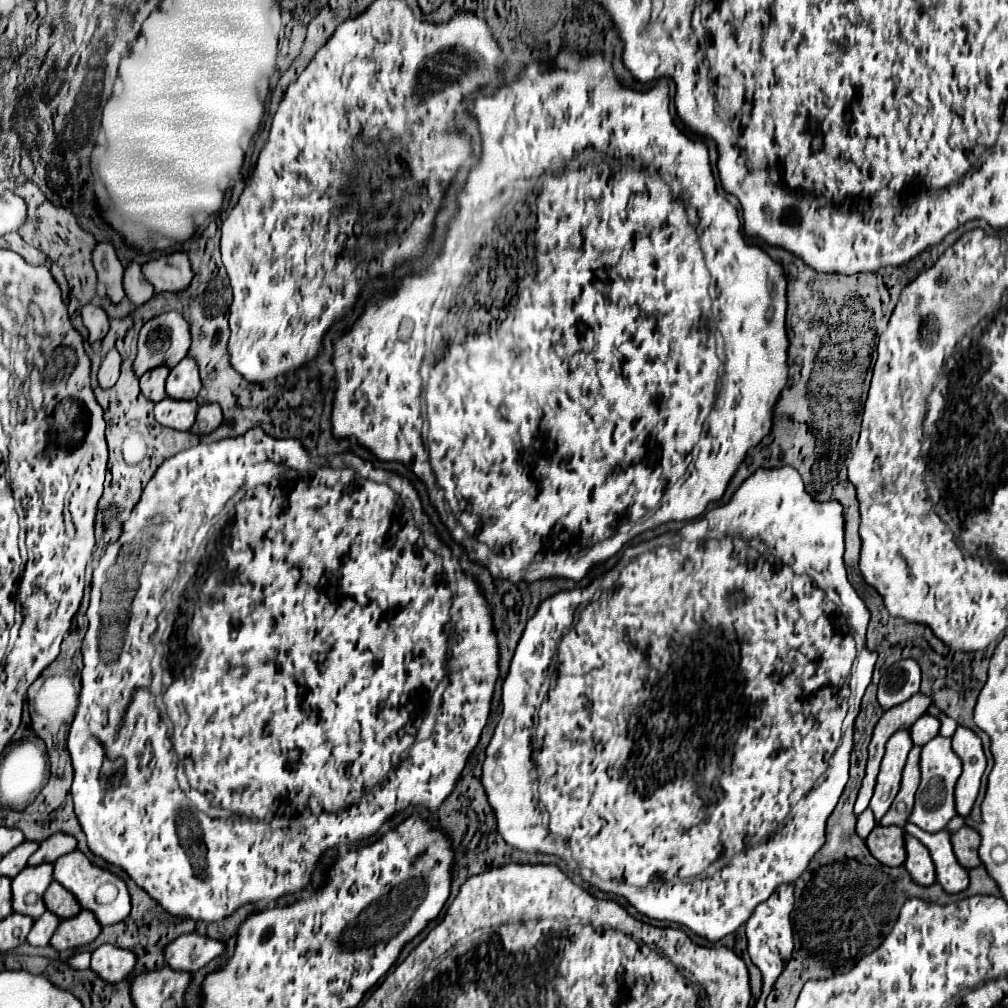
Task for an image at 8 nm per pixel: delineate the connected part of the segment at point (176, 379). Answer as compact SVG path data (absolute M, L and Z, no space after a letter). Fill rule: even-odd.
M191 357L181 359L167 377L167 395L173 399L195 399L201 389L197 363Z

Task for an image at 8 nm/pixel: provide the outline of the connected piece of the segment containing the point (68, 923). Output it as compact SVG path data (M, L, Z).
M83 909L79 915L71 919L63 919L59 931L55 931L51 945L57 951L63 949L73 949L73 947L83 947L93 943L101 933L101 923L97 921L93 911Z

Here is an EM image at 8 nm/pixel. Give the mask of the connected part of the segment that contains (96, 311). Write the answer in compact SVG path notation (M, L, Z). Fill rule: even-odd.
M87 303L87 305L83 305L83 309L81 309L81 317L83 317L85 327L89 329L89 343L101 341L101 339L105 337L107 329L109 329L107 313L105 313L99 305Z

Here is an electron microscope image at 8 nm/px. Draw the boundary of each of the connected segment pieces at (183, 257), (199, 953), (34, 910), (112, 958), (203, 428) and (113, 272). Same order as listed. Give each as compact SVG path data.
M185 251L163 253L157 259L147 261L143 265L143 273L155 287L155 293L183 291L193 279L193 269Z
M181 935L169 943L165 961L175 971L195 973L225 951L225 943L207 935Z
M41 863L37 867L27 865L13 879L13 909L23 915L31 915L33 919L41 917L47 907L43 903L43 893L53 881L53 865Z
M103 945L93 951L91 969L109 983L119 983L129 973L133 973L137 965L137 955L129 949Z
M205 403L197 409L197 419L191 427L191 431L199 433L199 435L205 435L205 433L211 433L213 429L217 429L223 421L223 415L221 415L221 407L219 403Z
M109 241L97 243L93 247L93 267L97 271L97 279L99 283L103 283L105 293L111 297L113 303L123 299L123 265L113 249L113 245Z

